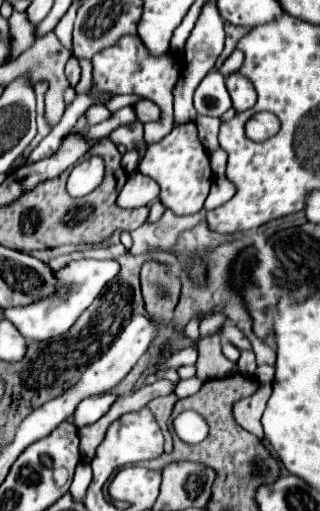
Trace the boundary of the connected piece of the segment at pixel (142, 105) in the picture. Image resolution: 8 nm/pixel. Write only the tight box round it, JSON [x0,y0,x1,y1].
[132,100,160,124]

